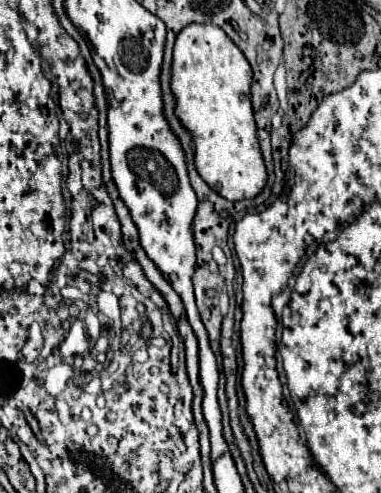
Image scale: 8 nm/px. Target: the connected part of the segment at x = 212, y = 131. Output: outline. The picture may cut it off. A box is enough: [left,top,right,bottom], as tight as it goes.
[172,23,268,201]

